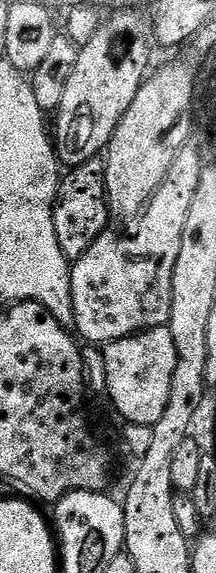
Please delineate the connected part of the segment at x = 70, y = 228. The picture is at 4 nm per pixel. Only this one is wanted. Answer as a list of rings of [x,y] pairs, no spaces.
[[[95,159],[75,165],[70,173],[61,178],[58,183],[58,198],[54,204],[54,222],[56,223],[56,240],[60,242],[60,251],[64,251],[67,261],[79,261],[96,243],[96,239],[107,232],[111,224],[109,199],[106,197],[105,160]]]

